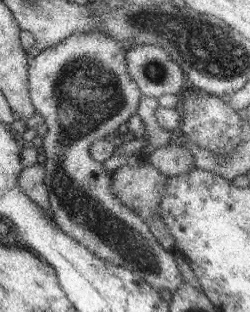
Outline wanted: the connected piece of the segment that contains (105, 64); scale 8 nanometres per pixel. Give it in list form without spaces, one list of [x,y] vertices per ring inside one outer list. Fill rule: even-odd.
[[[84,31],[68,35],[66,39],[49,45],[28,60],[27,65],[28,95],[35,113],[42,117],[47,129],[41,140],[44,151],[43,183],[56,226],[98,259],[134,272],[158,290],[176,291],[183,279],[171,251],[165,251],[154,240],[145,222],[113,196],[110,174],[105,171],[103,164],[94,161],[89,154],[92,143],[115,133],[118,125],[136,114],[142,96],[138,86],[128,75],[124,48],[104,33]]]

